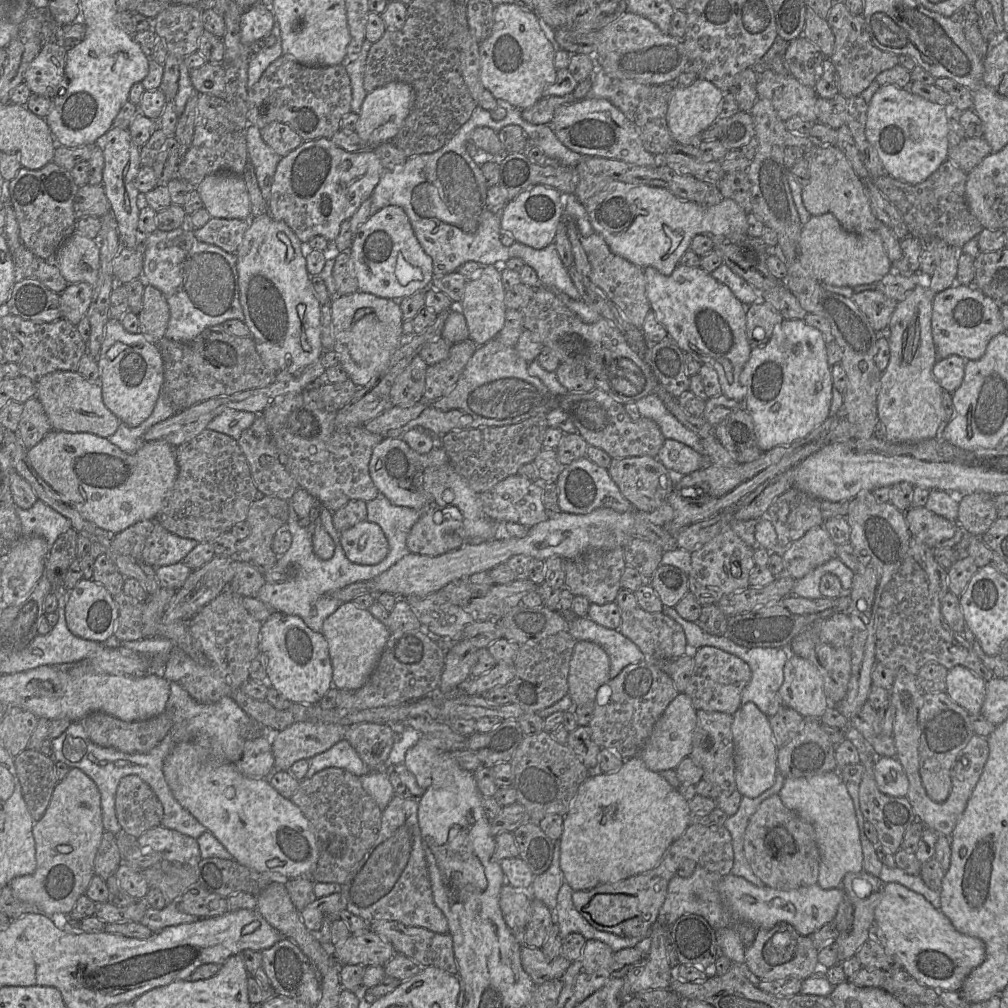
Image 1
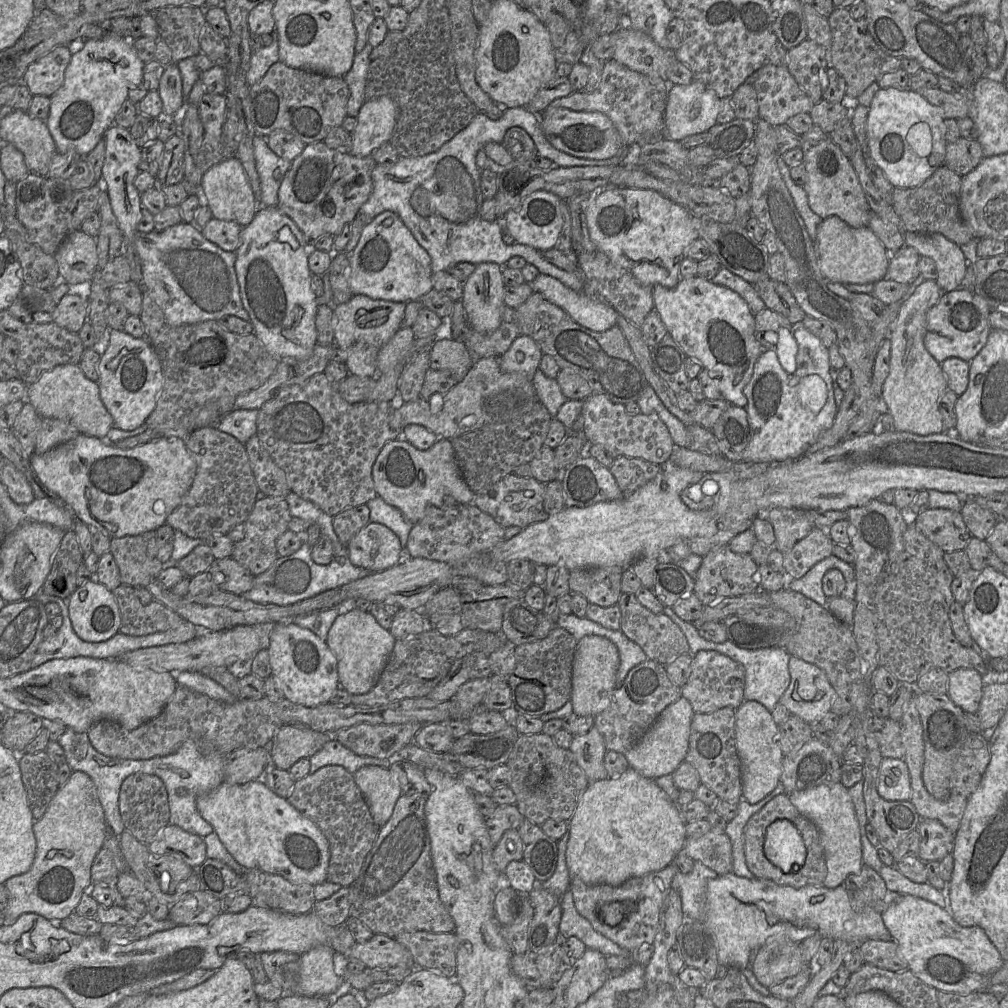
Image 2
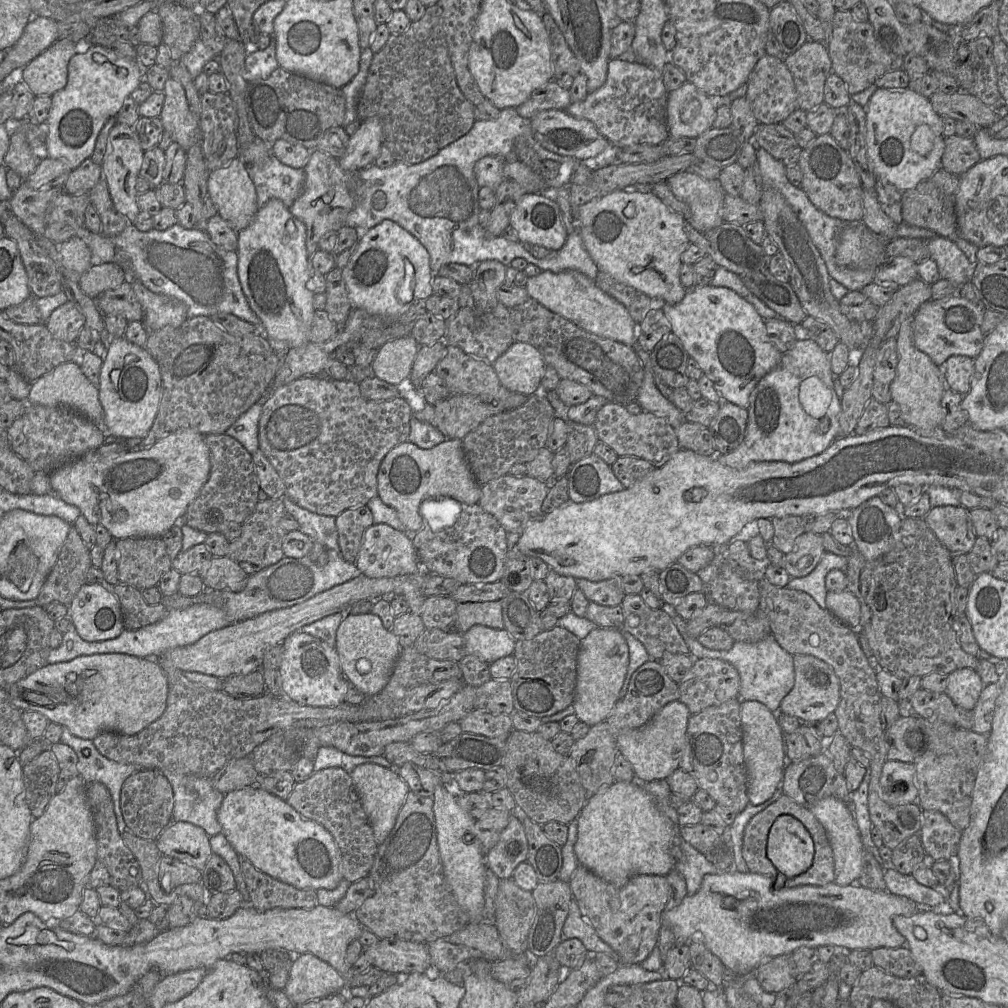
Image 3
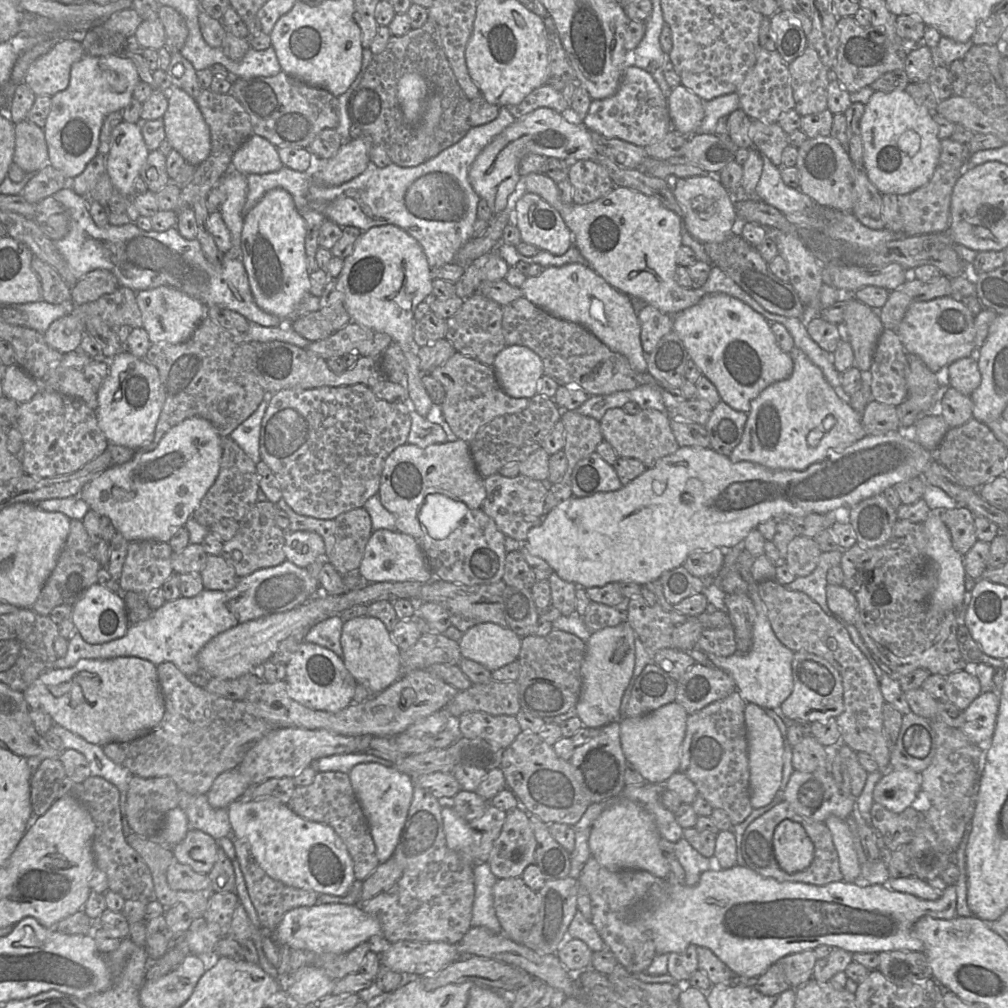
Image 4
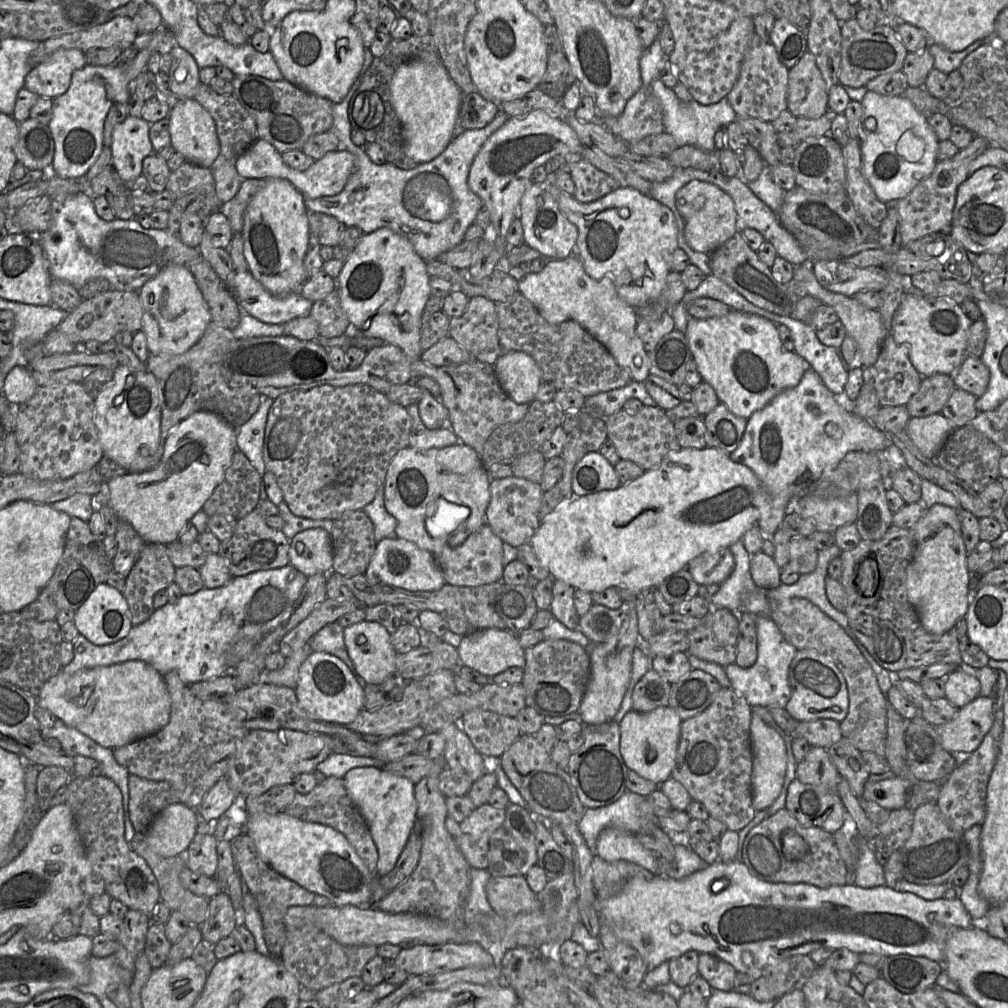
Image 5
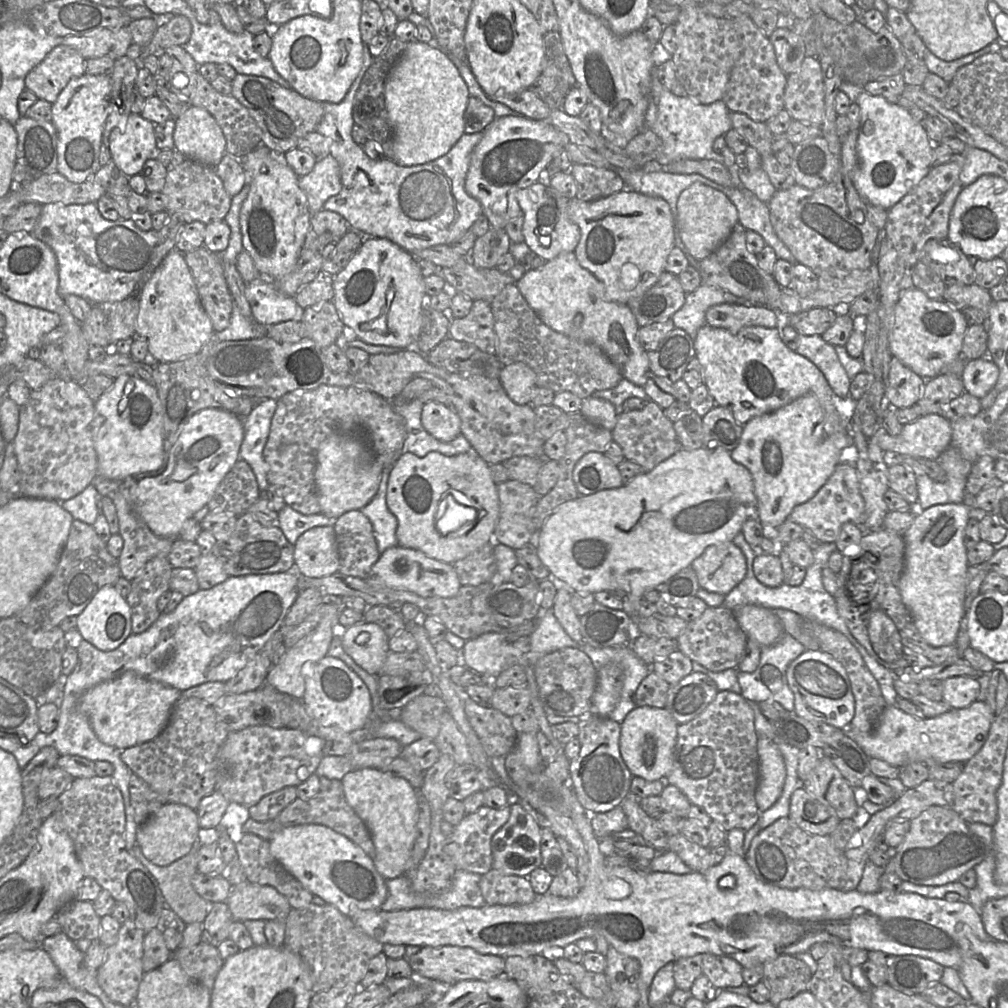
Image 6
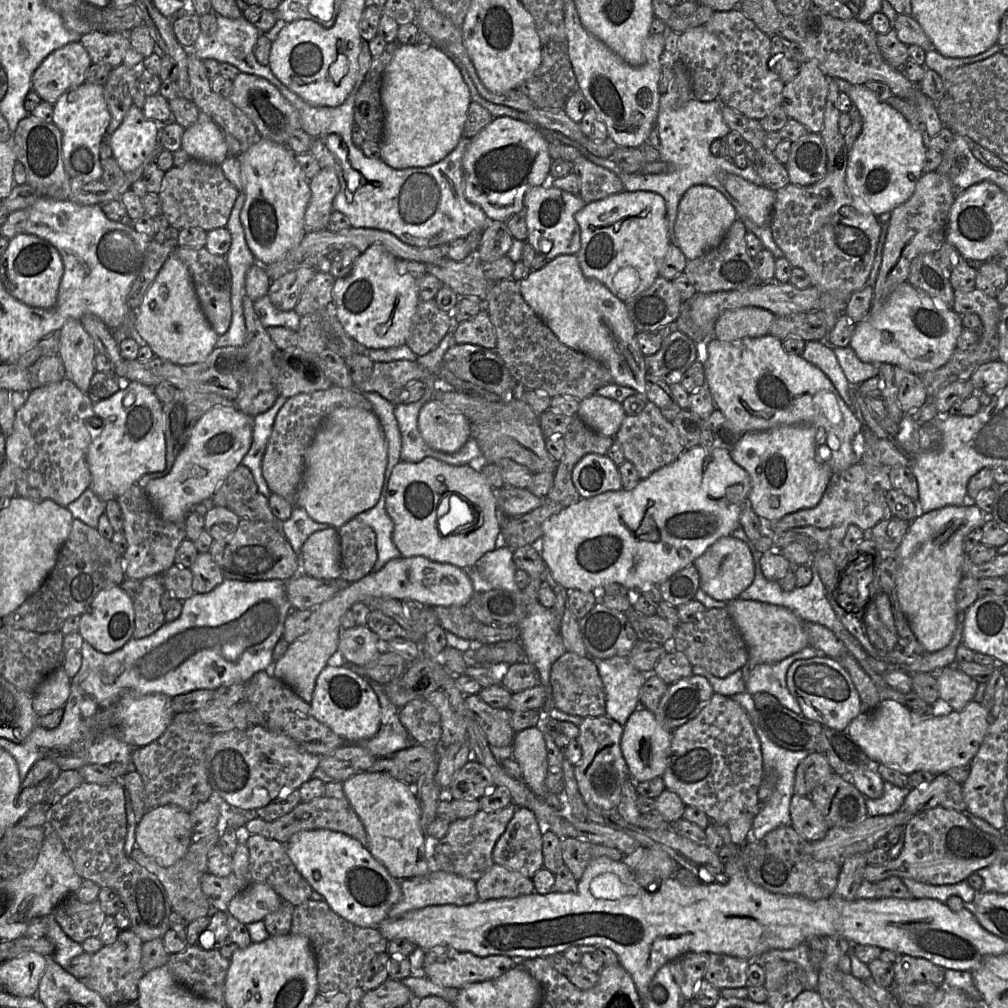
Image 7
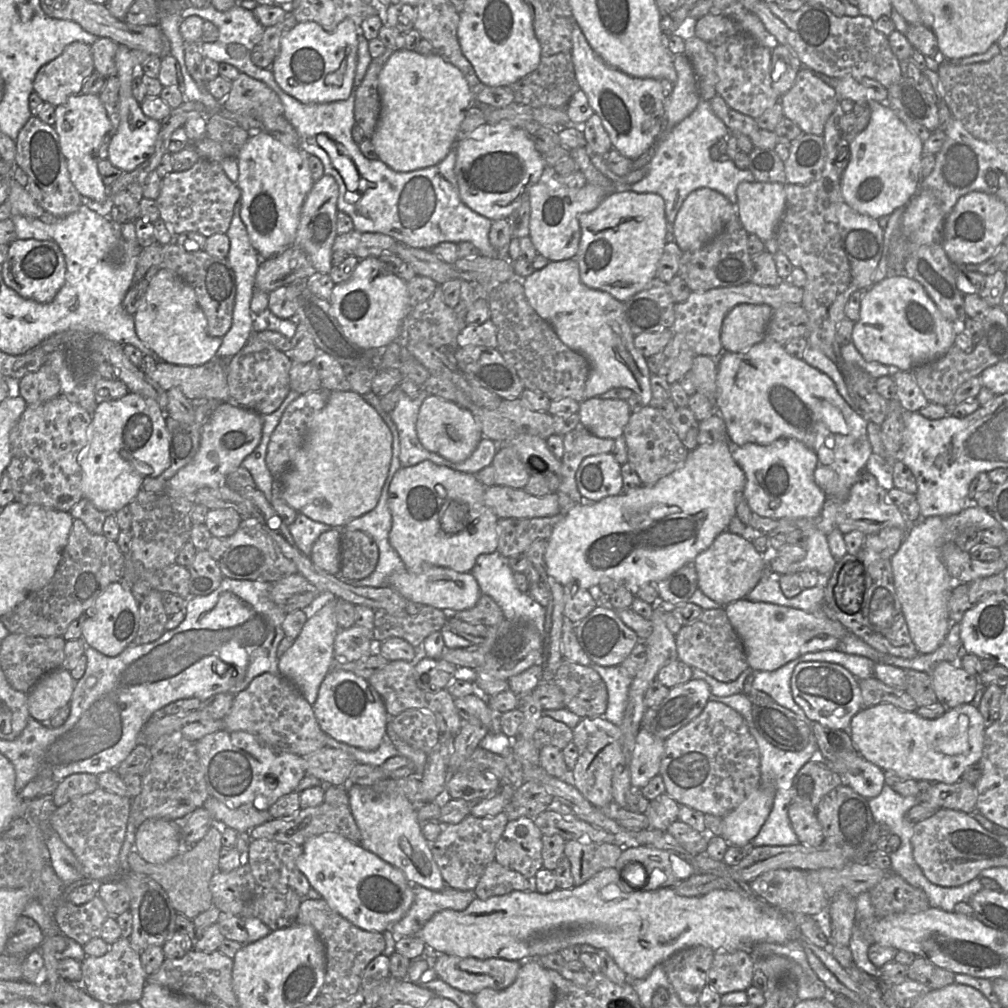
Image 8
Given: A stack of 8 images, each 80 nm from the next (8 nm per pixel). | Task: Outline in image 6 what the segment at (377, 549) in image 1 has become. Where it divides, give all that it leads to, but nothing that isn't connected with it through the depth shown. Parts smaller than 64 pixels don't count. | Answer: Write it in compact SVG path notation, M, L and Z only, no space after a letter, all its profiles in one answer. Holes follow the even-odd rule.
M400 546L382 553L365 580L371 586L406 590L423 598L451 598L462 586L453 565L432 559L421 551Z

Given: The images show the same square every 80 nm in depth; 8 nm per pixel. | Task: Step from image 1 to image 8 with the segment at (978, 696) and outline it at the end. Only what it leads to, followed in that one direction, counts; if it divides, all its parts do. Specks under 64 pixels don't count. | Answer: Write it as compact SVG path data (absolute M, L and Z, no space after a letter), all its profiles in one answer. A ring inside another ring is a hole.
M940 662L930 673L938 702L948 709L972 703L981 685L978 678L965 671L958 663Z

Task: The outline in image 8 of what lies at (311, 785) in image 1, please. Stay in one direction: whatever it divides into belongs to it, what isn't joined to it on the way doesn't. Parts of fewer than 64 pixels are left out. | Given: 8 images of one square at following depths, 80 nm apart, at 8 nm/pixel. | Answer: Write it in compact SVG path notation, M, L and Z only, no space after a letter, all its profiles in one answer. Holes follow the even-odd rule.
M326 802L317 807L300 809L293 817L272 819L256 826L249 832L252 839L265 839L297 845L303 845L308 839L324 833L335 833L354 843L361 844L361 833L349 805L332 806Z

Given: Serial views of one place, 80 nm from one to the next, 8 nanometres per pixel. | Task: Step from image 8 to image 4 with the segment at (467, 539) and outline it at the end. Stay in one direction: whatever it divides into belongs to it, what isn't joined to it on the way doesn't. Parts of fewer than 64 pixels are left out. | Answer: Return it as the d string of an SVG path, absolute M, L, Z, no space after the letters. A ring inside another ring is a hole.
M457 439L420 448L409 444L397 447L386 459L378 495L385 509L396 517L396 530L411 536L420 546L423 526L418 520L419 509L431 494L442 494L463 502L468 509L480 509L486 497L484 478L476 469L469 443Z

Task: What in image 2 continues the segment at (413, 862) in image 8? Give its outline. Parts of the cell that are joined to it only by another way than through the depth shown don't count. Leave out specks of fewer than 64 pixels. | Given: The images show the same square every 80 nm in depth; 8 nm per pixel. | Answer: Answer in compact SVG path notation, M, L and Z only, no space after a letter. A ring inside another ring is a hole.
M365 766L353 774L375 824L380 828L391 817L398 798L402 795L397 779L387 769Z

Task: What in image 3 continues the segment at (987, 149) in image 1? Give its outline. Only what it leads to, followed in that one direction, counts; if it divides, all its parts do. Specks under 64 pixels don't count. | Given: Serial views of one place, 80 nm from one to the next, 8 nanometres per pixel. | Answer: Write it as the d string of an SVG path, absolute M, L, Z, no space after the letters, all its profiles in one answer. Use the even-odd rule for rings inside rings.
M957 135L945 138L945 151L942 167L957 176L961 176L981 160L973 138Z

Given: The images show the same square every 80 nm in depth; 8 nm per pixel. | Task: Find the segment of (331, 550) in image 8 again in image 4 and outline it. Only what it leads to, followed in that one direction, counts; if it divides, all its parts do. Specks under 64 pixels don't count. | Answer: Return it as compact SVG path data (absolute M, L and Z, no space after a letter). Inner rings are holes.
M285 532L284 553L287 561L307 569L319 557L325 557L325 544L315 532Z

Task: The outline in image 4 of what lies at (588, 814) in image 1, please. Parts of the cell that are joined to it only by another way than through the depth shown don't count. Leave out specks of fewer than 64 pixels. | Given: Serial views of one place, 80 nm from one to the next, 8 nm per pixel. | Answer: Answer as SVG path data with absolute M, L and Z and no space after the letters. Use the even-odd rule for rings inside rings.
M618 797L594 821L588 844L591 856L609 871L645 870L667 882L669 863L660 849L660 839L652 815L635 802Z

